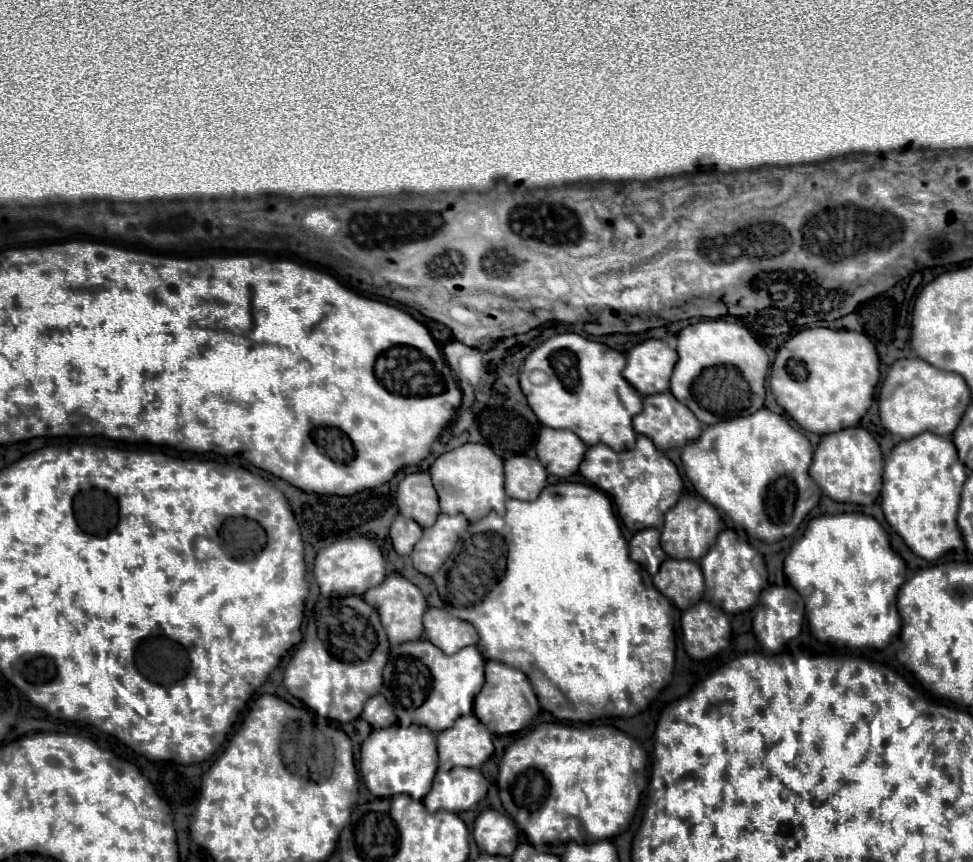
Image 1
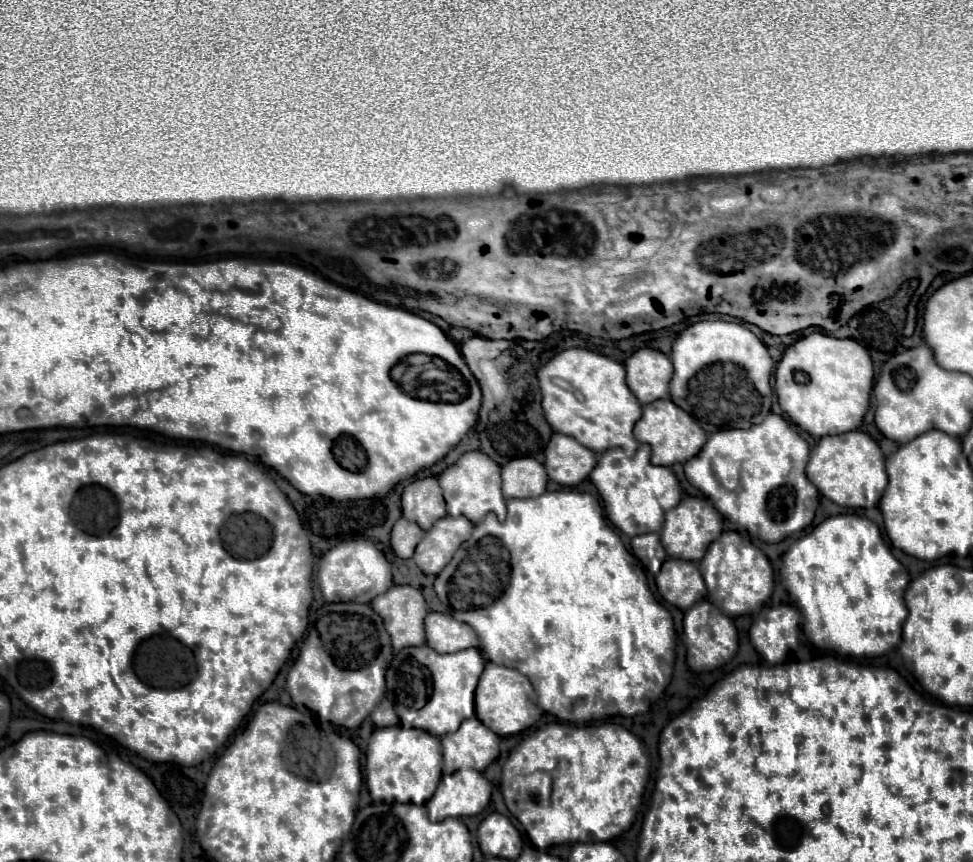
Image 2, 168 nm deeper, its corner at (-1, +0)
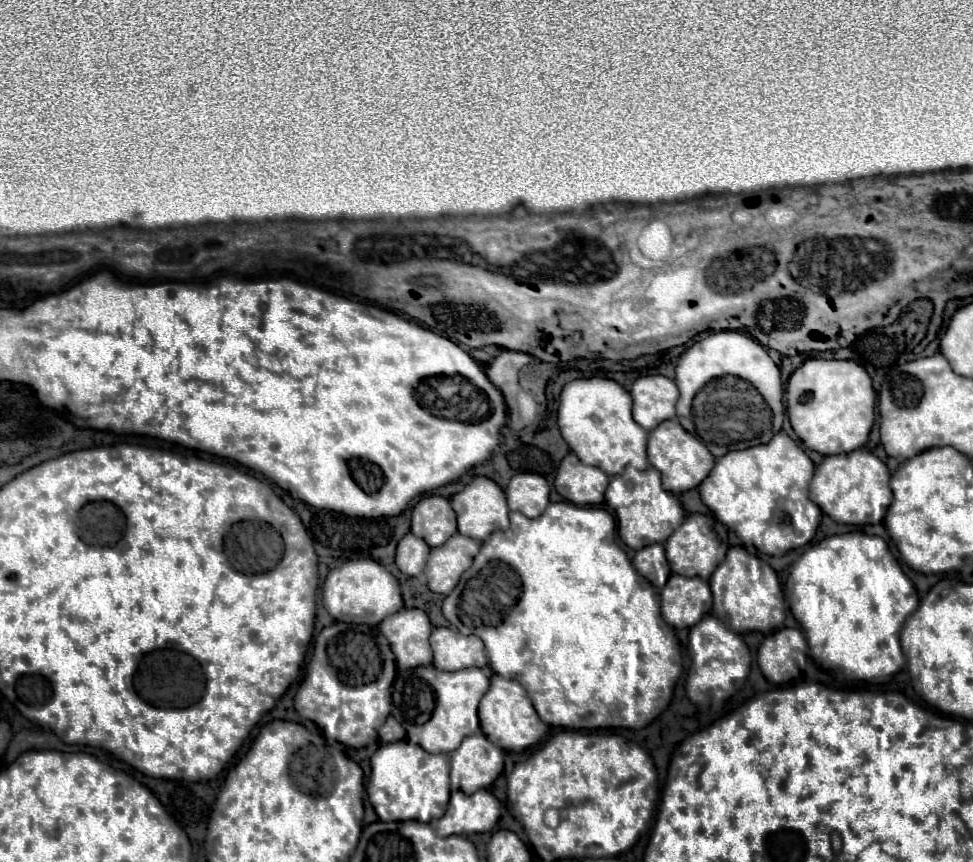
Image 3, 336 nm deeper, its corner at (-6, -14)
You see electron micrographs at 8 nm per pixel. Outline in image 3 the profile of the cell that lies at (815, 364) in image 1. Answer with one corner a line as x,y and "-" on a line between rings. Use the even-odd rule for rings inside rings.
806,360
786,384
788,418
798,438
814,452
844,454
866,444
874,424
876,394
866,370
852,360

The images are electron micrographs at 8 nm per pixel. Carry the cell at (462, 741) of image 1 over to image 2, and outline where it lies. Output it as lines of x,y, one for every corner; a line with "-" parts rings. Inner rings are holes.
477,718
461,722
459,730
441,738
443,772
451,774
459,768
485,770
499,756
499,736
483,726

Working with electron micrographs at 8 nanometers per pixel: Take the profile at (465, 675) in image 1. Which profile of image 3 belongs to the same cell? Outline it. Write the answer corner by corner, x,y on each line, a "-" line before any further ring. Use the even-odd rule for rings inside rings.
418,666
410,670
414,676
414,684
426,684
430,692
438,692
438,704
434,704
434,712
430,712
430,720
426,724
410,724
408,740
420,744
432,754
448,754
458,748
458,744
476,732
480,732
478,724
478,702
486,694
490,680
480,668
464,668
456,672
442,672
434,666

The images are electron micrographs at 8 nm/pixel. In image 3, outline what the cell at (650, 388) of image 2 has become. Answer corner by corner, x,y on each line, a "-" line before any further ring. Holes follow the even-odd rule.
666,376
638,378
630,388
634,400
634,420
646,430
654,430
660,422
676,418
678,388

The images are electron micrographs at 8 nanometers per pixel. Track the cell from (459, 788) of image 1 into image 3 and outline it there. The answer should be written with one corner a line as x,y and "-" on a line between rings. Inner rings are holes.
478,790
474,794
452,792
446,814
434,824
438,836
452,834
476,834
490,832
500,818
500,800
488,790

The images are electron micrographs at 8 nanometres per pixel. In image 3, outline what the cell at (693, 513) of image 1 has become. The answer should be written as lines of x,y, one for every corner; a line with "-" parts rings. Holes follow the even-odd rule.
690,514
686,516
682,528
666,540
666,558
670,562
672,572
680,576
698,576
702,580
708,580
716,566
724,560
728,550
728,530
722,522
718,522
712,516
706,514

